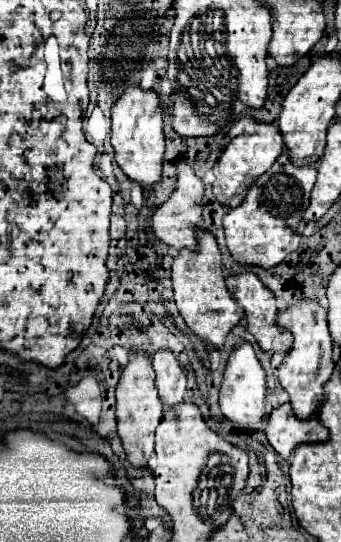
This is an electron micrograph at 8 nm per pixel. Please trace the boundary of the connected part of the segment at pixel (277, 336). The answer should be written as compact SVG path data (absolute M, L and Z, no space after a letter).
M242 272L242 274L230 274L226 278L226 286L228 290L234 294L234 298L238 300L238 304L244 308L246 314L246 322L248 322L248 332L256 338L256 342L260 344L262 350L274 354L274 352L288 352L292 346L292 334L288 330L282 330L282 326L276 324L276 300L274 294L270 294L270 290L266 290L266 286L262 286L260 278L252 272Z

